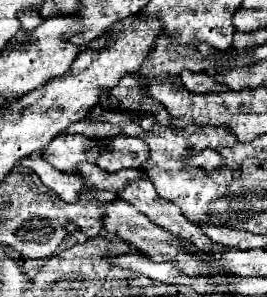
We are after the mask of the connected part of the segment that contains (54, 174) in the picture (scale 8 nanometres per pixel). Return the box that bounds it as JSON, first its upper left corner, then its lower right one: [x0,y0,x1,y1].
[23,156,87,202]

